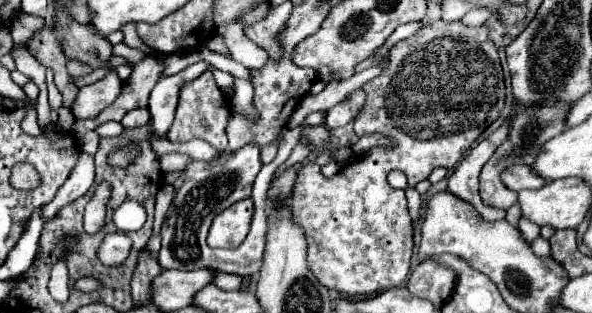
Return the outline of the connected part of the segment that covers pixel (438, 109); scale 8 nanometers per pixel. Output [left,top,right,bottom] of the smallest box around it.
[292,19,506,297]

